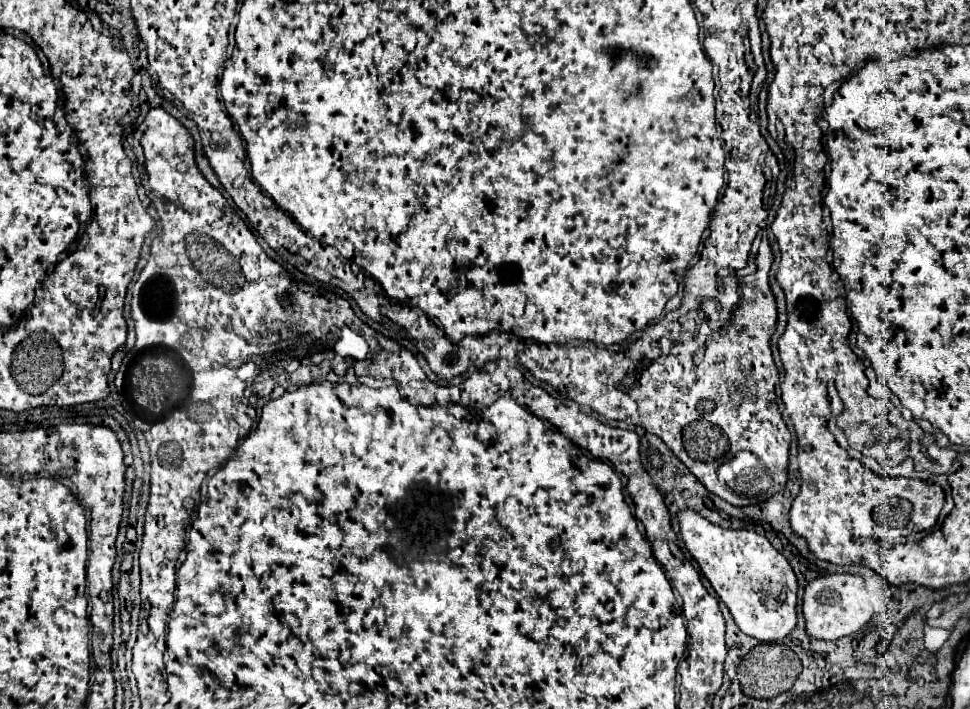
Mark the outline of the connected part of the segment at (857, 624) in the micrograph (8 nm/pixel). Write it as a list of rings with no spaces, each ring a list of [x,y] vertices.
[[[828,574],[812,580],[804,588],[804,618],[806,630],[814,638],[838,640],[858,632],[872,618],[872,604],[868,600],[864,578],[858,574]]]

